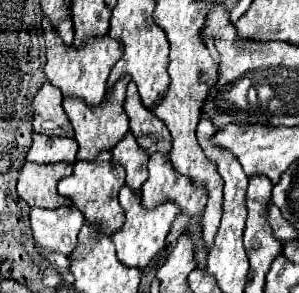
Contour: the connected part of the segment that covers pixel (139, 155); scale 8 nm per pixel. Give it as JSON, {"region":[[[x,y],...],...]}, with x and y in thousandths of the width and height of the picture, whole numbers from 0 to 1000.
{"region":[[[428,451],[388,498],[375,526],[375,567],[408,567],[421,580],[421,635],[441,648],[468,648],[495,614],[495,526],[462,505],[448,464]]]}

